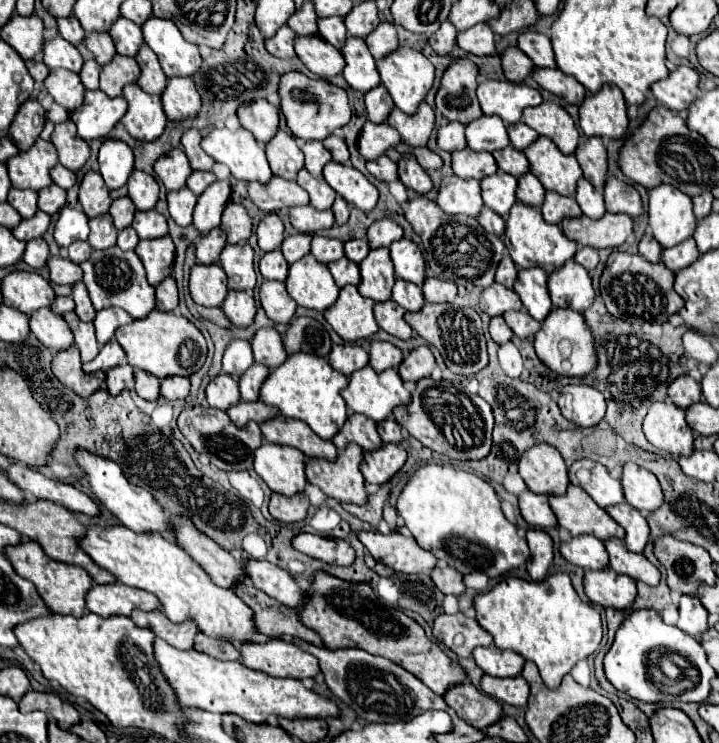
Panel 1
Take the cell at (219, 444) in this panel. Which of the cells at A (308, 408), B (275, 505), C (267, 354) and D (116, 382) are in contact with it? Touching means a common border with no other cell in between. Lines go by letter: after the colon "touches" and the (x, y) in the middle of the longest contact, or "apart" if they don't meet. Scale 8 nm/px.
A: apart
B: apart
C: apart
D: apart

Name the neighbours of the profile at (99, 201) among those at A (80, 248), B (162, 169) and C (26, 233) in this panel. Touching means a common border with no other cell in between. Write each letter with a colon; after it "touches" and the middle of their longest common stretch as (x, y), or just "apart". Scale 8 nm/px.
A: apart
B: apart
C: apart

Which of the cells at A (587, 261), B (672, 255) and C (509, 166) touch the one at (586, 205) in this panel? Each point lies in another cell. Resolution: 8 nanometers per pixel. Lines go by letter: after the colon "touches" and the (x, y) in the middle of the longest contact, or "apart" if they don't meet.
A: apart
B: apart
C: apart

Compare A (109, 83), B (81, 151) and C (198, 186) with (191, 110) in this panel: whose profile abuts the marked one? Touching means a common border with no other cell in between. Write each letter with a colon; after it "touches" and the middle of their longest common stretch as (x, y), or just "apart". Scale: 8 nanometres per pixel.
A: apart
B: apart
C: apart

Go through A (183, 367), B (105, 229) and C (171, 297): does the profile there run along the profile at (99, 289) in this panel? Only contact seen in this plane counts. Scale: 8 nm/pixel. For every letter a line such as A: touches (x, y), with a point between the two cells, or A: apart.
A: touches (146, 316)
B: touches (105, 249)
C: touches (155, 297)

